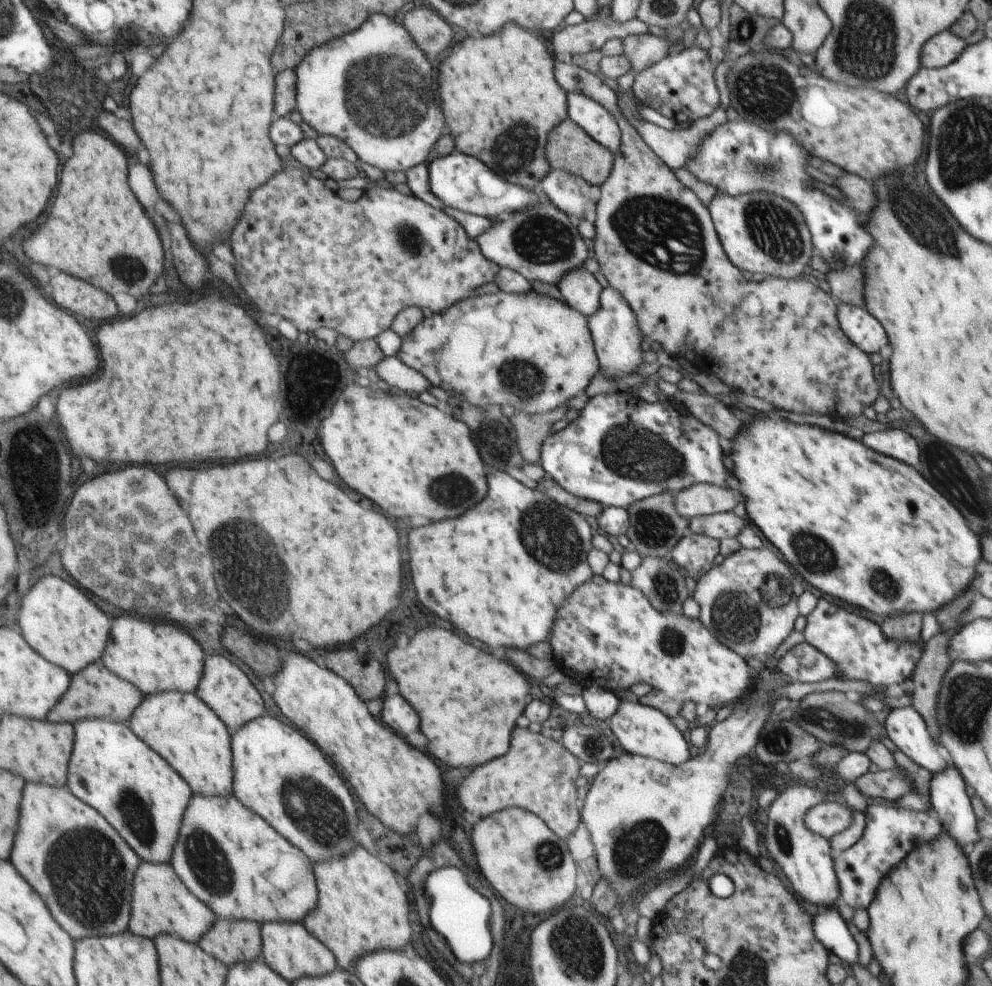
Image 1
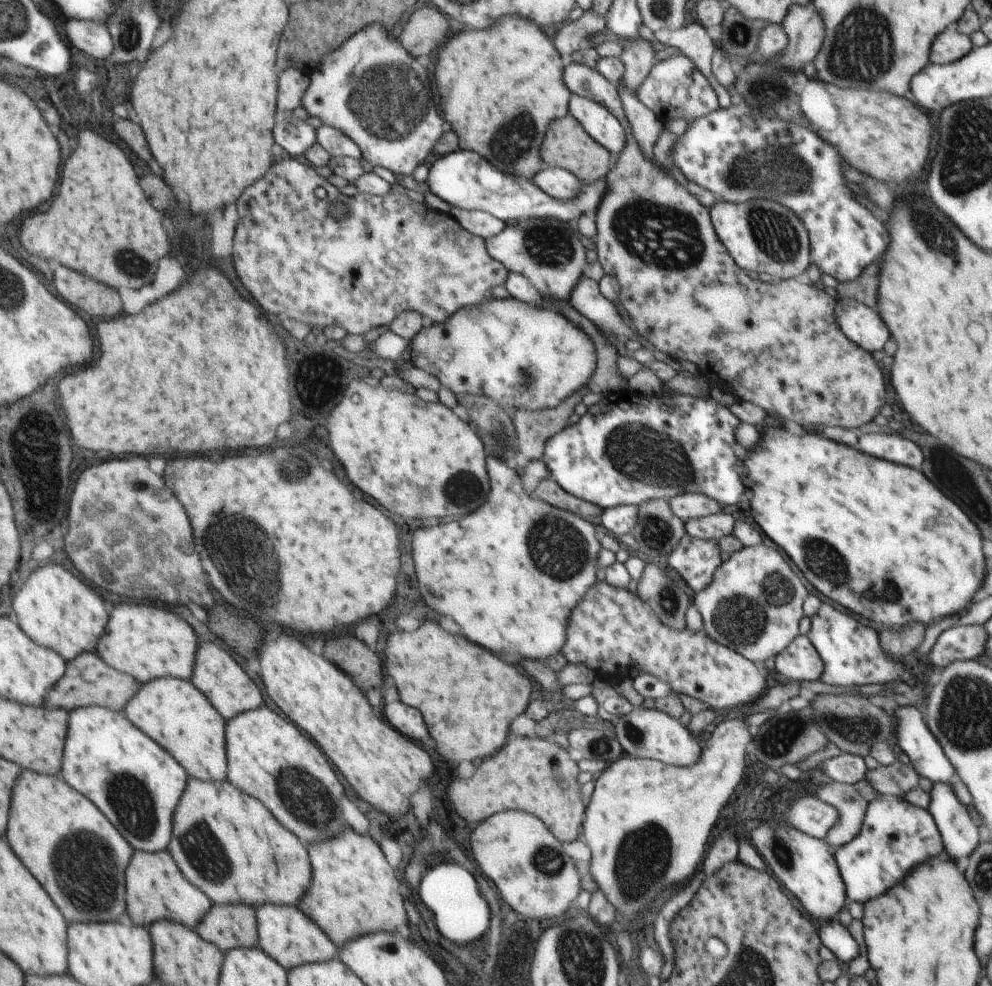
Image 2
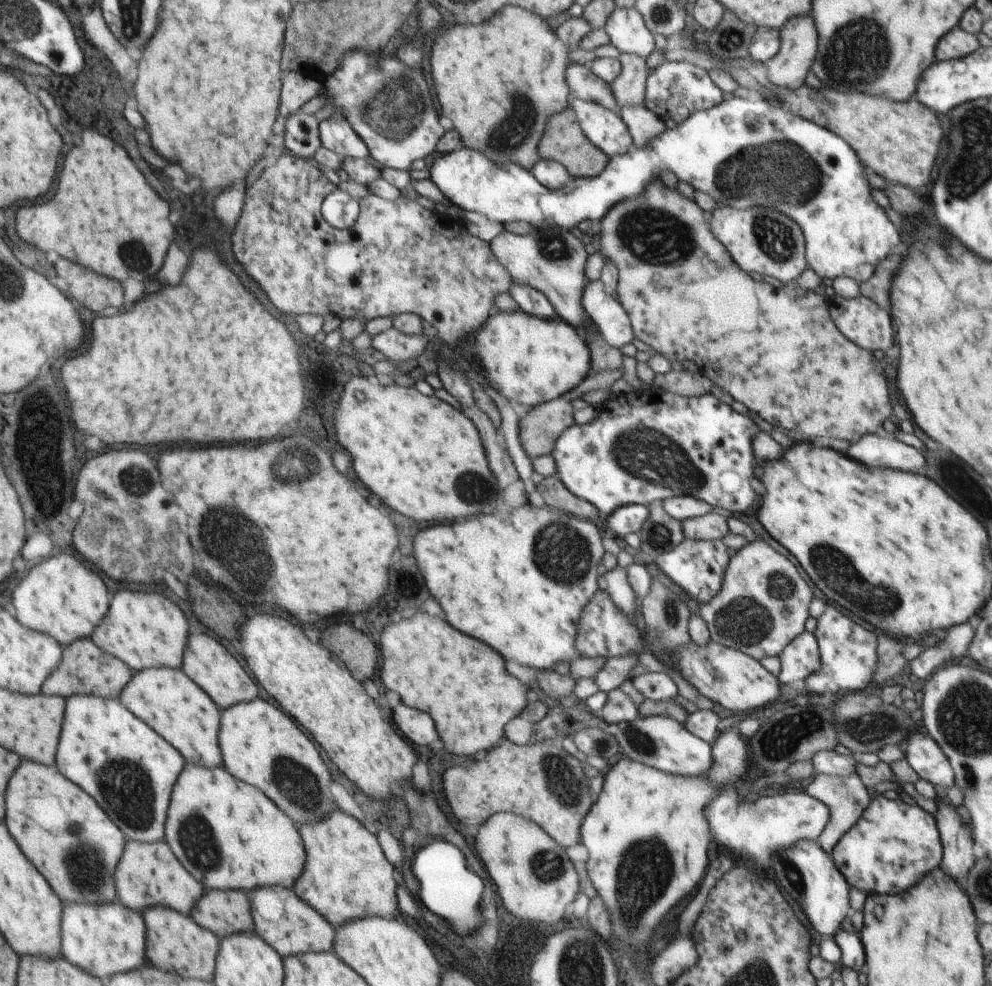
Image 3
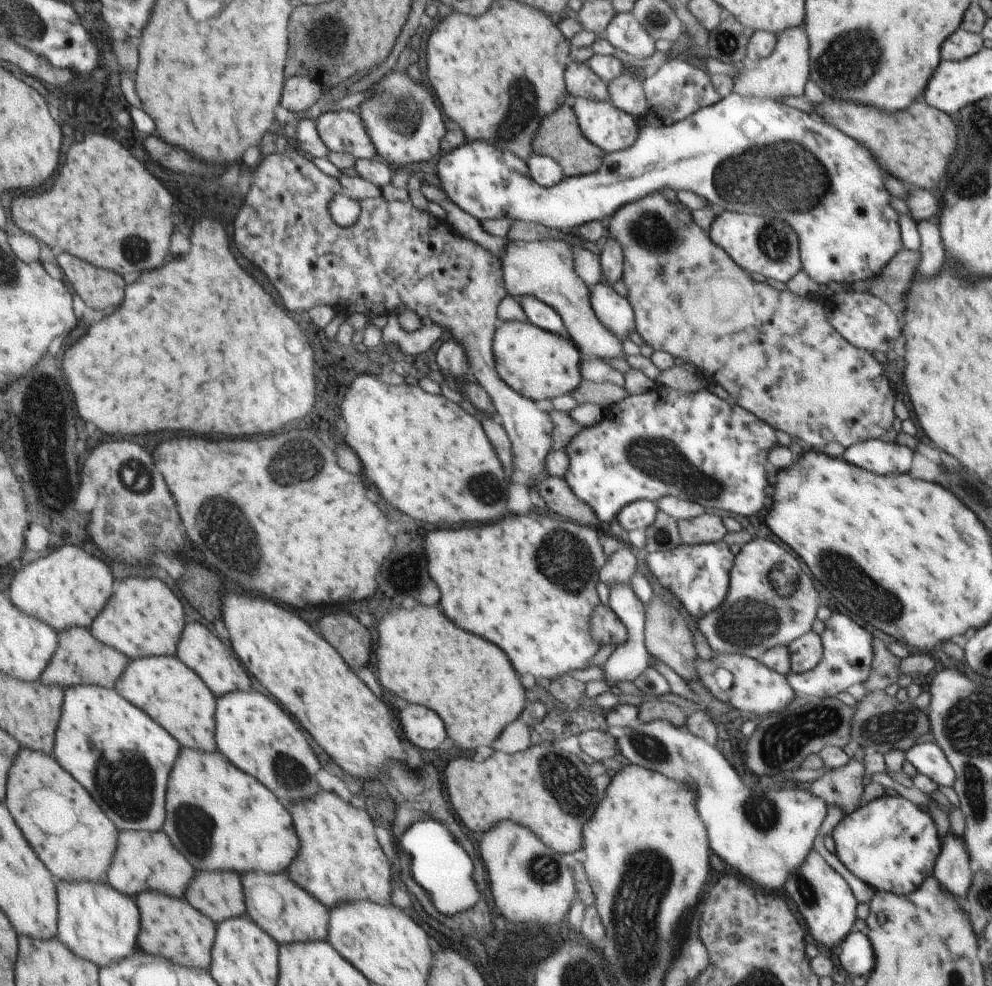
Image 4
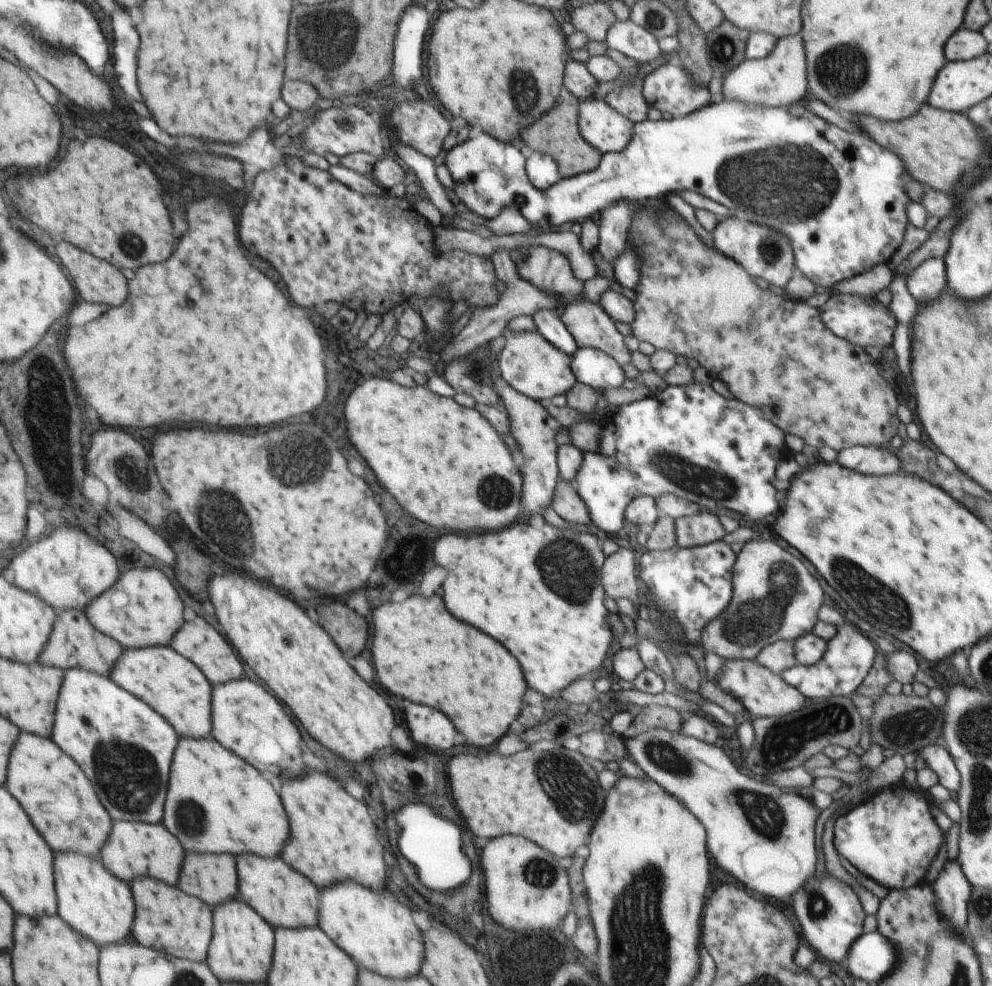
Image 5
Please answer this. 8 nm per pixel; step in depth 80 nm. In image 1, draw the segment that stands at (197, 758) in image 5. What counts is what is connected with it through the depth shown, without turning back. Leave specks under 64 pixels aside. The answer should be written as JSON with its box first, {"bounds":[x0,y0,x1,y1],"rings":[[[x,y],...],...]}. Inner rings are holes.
{"bounds":[170,796,318,924],"rings":[[[191,796],[182,817],[170,865],[186,888],[214,912],[216,920],[252,921],[258,924],[280,923],[280,920],[302,922],[304,916],[308,916],[317,906],[318,892],[308,858],[234,796]],[[242,900],[248,904],[248,910],[242,906]]]}

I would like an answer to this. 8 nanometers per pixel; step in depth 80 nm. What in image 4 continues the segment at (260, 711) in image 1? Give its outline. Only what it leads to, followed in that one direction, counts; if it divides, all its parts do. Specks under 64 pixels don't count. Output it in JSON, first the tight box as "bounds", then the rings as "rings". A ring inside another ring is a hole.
{"bounds":[175,622,252,697],"rings":[[[190,622],[186,624],[181,632],[175,656],[204,681],[215,697],[223,697],[234,691],[248,692],[252,690],[250,678],[246,674],[246,670],[242,668],[239,659],[228,654],[222,641],[200,623]]]}

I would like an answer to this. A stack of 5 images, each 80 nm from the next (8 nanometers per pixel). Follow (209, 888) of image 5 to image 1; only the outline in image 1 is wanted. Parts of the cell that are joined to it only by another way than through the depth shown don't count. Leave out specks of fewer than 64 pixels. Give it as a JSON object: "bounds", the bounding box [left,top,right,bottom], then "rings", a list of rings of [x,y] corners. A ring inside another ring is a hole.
{"bounds":[198,919,262,968],"rings":[[[218,919],[198,941],[198,945],[227,968],[237,962],[262,959],[261,928],[252,921],[226,921]]]}

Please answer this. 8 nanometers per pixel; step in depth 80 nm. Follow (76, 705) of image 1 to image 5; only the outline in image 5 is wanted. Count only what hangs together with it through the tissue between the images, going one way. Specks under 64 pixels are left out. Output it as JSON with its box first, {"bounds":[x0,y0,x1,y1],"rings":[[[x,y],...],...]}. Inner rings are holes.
{"bounds":[38,611,123,677],"rings":[[[65,611],[55,619],[55,627],[51,632],[51,639],[40,653],[38,663],[63,670],[63,674],[70,669],[87,669],[105,677],[111,676],[117,660],[123,655],[121,644],[106,636],[94,626],[90,614],[86,611]]]}

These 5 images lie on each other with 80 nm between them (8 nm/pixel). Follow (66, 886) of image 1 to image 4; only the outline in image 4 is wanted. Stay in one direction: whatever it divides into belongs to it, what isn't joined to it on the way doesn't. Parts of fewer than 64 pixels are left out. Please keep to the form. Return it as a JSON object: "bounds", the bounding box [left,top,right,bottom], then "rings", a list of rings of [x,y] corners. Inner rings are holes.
{"bounds":[6,750,120,883],"rings":[[[22,750],[20,752],[20,760],[16,758],[16,772],[12,772],[12,780],[8,780],[8,800],[6,800],[8,808],[12,808],[12,816],[14,820],[20,824],[20,830],[24,832],[24,836],[28,836],[34,852],[38,852],[40,860],[44,864],[48,864],[48,868],[52,868],[52,876],[56,876],[58,881],[66,882],[91,882],[91,883],[106,883],[107,872],[113,863],[115,853],[117,852],[117,843],[119,842],[120,830],[117,828],[114,821],[103,811],[100,804],[92,798],[91,793],[83,787],[82,784],[67,769],[64,769],[59,761],[56,761],[52,756],[46,756],[41,752],[30,752],[30,750]]]}

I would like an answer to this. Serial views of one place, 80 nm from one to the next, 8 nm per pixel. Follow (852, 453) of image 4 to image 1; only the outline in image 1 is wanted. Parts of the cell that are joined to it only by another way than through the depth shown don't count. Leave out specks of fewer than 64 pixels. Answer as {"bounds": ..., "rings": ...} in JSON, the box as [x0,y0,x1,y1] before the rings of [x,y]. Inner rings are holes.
{"bounds":[864,428,920,467],"rings":[[[890,428],[864,436],[864,444],[880,454],[892,456],[913,467],[920,467],[920,448],[913,436],[903,429]],[[918,464],[918,466],[916,466]]]}

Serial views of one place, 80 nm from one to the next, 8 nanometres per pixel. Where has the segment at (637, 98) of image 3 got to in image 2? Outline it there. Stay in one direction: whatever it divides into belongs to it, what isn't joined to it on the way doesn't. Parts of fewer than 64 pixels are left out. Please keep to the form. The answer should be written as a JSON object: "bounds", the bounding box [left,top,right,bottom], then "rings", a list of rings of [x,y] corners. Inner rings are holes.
{"bounds":[591,32,657,94],"rings":[[[598,32],[593,35],[591,46],[601,44],[604,40],[614,40],[623,46],[621,54],[625,66],[622,82],[630,90],[637,94],[640,84],[648,76],[650,69],[657,62],[657,50],[653,44],[640,37],[639,39],[627,39],[624,36],[616,36],[613,32]]]}

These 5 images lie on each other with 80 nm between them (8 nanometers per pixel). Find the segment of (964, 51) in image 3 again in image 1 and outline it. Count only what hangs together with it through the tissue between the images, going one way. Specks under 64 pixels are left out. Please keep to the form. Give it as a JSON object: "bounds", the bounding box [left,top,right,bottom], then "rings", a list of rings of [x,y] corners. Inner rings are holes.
{"bounds":[921,32,966,68],"rings":[[[940,32],[921,48],[921,67],[940,68],[950,64],[966,45],[966,41],[954,33]]]}

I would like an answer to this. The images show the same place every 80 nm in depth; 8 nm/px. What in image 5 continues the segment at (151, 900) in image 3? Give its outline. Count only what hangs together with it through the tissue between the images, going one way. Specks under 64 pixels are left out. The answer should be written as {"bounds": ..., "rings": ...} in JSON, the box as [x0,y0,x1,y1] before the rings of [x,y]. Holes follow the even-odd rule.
{"bounds":[102,821,185,886],"rings":[[[113,821],[110,839],[103,846],[102,860],[116,877],[126,881],[128,886],[137,877],[155,878],[172,886],[178,886],[179,876],[185,859],[185,850],[179,840],[163,823],[149,825],[136,821]]]}

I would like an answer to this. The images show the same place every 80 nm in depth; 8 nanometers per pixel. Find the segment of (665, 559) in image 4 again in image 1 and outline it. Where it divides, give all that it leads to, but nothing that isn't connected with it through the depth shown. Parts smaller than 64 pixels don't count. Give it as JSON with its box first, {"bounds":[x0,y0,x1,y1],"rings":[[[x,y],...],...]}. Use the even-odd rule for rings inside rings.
{"bounds":[671,532,719,584],"rings":[[[690,532],[672,549],[671,560],[682,568],[693,584],[714,566],[713,558],[719,554],[719,546],[718,539]]]}

